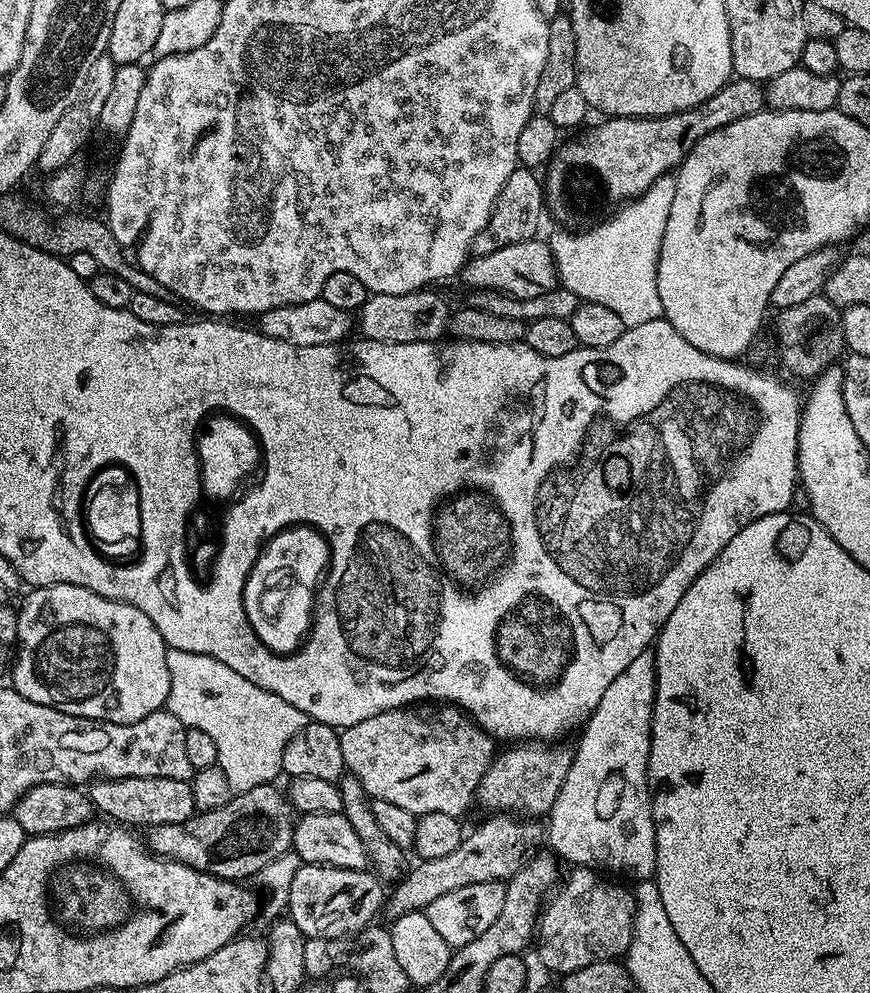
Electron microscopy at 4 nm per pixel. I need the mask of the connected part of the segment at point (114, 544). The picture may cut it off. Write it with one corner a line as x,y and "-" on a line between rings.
104,460
104,464
96,464
96,468
88,472
88,480
84,480
84,488
80,488
80,500
76,500
76,524
80,524
80,536
84,536
84,544
92,548
92,556
96,556
100,564
108,564
108,568
140,568
140,564
144,564
146,542
140,476
136,476
136,468
132,468
128,460

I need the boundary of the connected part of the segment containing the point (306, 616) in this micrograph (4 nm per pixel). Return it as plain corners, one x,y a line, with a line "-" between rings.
293,525
286,528
272,536
262,547
255,566
251,568
251,574
244,583
243,606
256,637
272,652
288,655
295,652
303,643
304,637
311,629
316,593
329,563
330,549
327,540
308,525

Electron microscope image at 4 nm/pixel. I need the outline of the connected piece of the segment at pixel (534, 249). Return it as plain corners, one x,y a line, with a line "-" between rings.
537,238
514,242
514,246
502,246
502,250
494,250
494,254
472,256
460,269
458,280
461,280
468,290
501,292
523,300
534,298
537,294
546,294
557,287
558,277
551,247
545,241
543,244
542,240

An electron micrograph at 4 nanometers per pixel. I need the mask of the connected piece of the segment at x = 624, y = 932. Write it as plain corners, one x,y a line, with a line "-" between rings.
579,866
571,869
572,873
561,879
558,887
547,897
541,907
534,950
539,954
552,974
567,974
574,970
582,970
582,966
594,966
594,962
603,960
620,960
625,955
634,934
634,914
636,898
631,891
623,888
623,883
612,878
605,878
591,868

